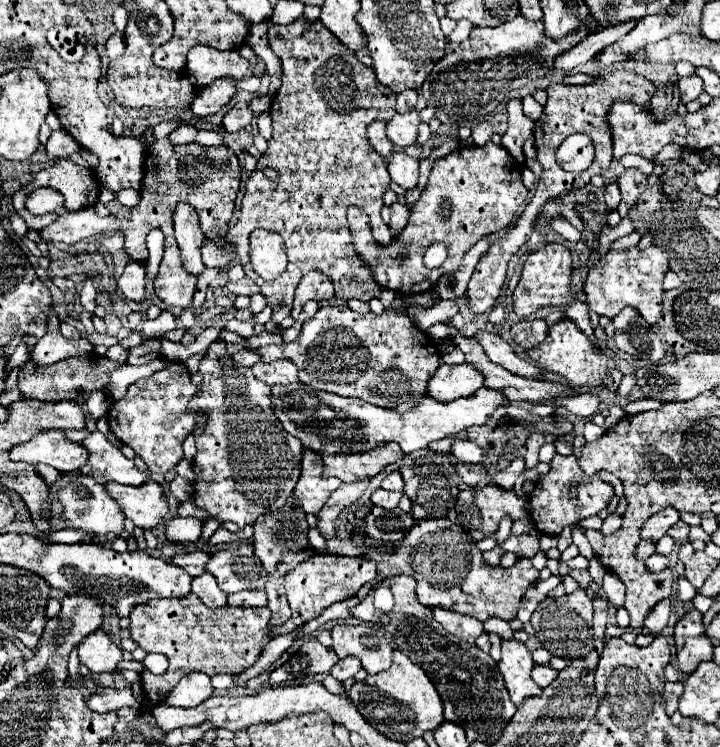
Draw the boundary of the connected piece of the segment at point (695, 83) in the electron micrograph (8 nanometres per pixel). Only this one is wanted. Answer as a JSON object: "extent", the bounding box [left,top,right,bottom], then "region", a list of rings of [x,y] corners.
{"extent":[679,74,703,104],"region":[[[697,74],[679,78],[679,90],[681,90],[681,100],[683,100],[683,104],[687,104],[689,100],[695,100],[695,98],[701,94],[701,90],[703,90],[701,78],[699,78]]]}

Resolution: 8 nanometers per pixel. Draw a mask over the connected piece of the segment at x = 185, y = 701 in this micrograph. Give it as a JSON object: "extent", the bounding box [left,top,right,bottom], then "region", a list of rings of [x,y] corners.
{"extent":[165,672,213,708],"region":[[[191,672],[189,676],[181,678],[181,682],[171,690],[171,694],[165,698],[169,706],[181,706],[181,708],[193,708],[201,702],[205,702],[213,694],[211,678],[203,672]]]}

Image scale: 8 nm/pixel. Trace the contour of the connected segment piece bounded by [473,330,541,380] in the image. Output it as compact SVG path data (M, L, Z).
M477 332L473 336L473 340L477 340L477 344L481 344L481 348L485 350L487 358L499 366L503 366L505 370L509 370L511 374L519 374L523 378L535 378L539 380L541 374L539 374L539 368L533 364L533 362L527 362L527 360L521 360L513 348L497 334L491 334L491 332Z

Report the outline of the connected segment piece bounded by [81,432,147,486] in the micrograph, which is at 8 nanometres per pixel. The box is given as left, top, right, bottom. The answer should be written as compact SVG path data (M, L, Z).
M89 432L89 436L81 440L81 446L89 452L81 474L89 474L99 484L105 484L107 480L115 480L119 484L129 486L147 482L147 476L135 468L133 460L127 460L121 450L111 446L101 432Z

